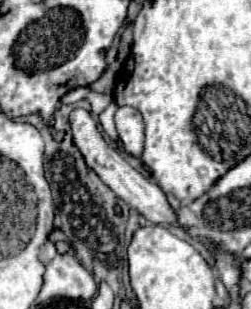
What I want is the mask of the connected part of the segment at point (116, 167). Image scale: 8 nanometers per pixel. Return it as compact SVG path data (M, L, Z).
M75 109L71 113L71 129L73 129L73 141L75 145L81 149L81 153L85 155L85 161L87 165L101 177L101 181L105 185L109 185L115 195L119 199L123 199L129 207L133 207L135 211L139 211L139 215L143 215L147 221L155 223L155 225L175 225L179 227L179 221L177 221L177 211L169 205L167 201L167 195L163 193L163 189L149 181L147 177L143 177L137 169L133 169L113 147L109 147L105 143L105 139L101 137L101 133L97 131L97 125L93 121L93 117L89 115L89 111L85 109Z

